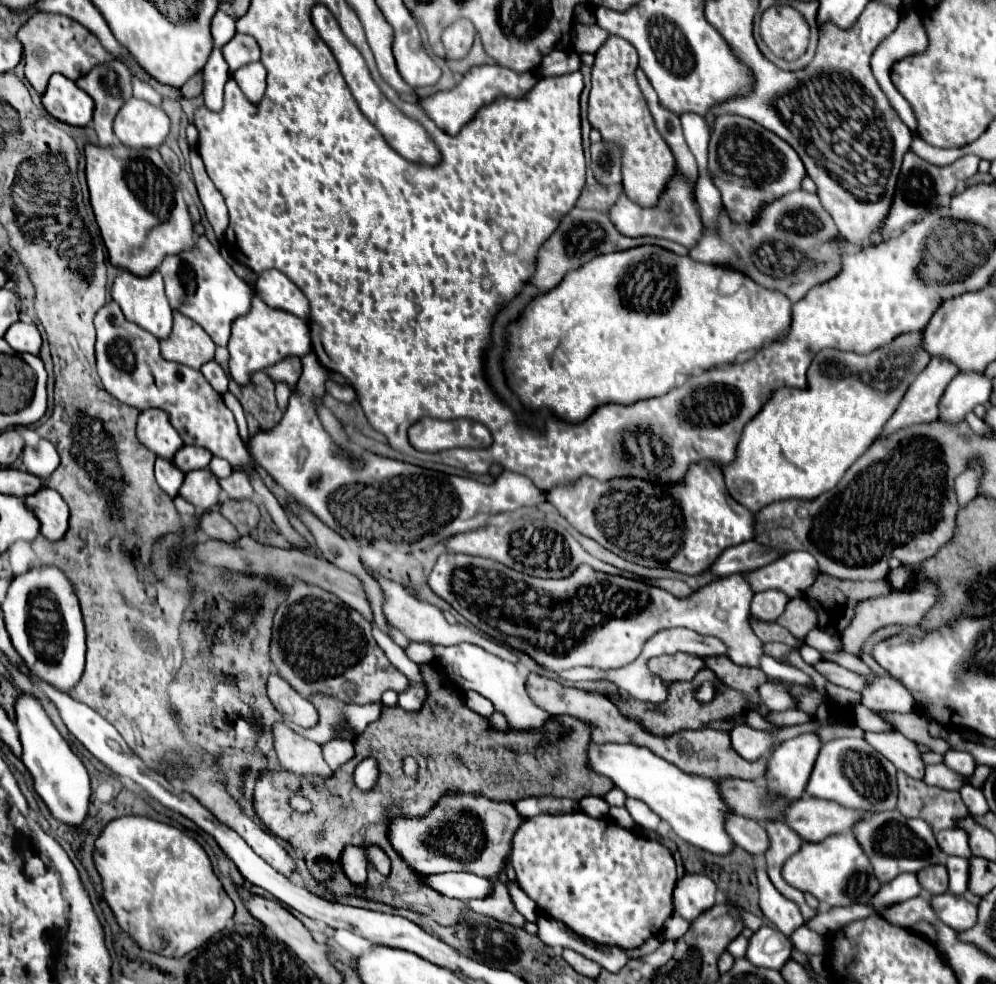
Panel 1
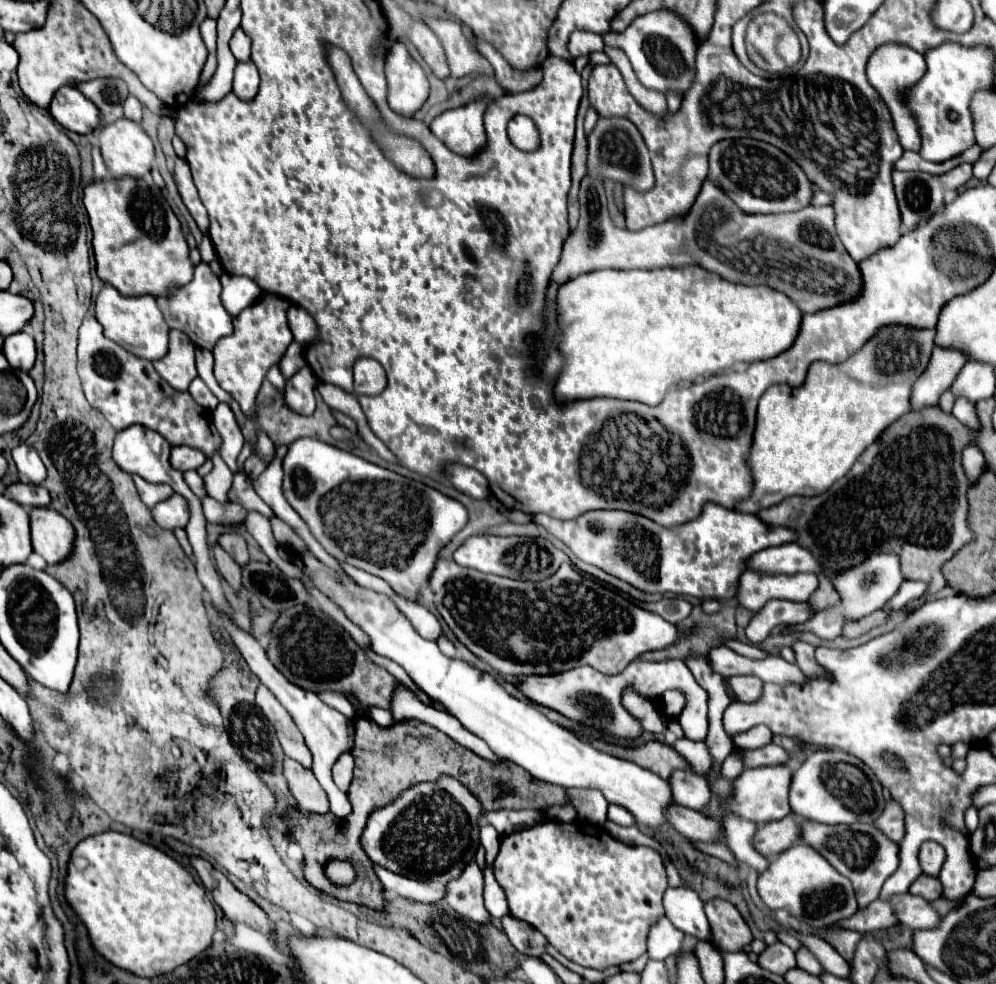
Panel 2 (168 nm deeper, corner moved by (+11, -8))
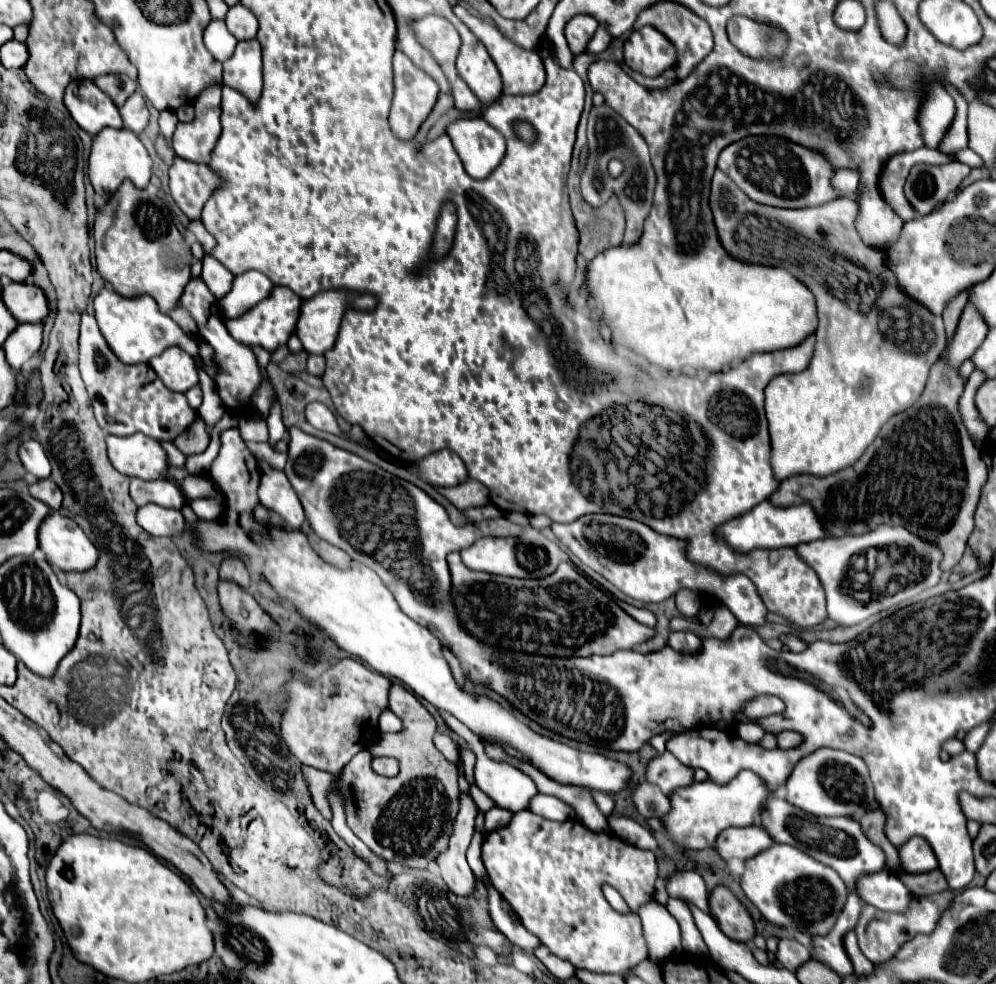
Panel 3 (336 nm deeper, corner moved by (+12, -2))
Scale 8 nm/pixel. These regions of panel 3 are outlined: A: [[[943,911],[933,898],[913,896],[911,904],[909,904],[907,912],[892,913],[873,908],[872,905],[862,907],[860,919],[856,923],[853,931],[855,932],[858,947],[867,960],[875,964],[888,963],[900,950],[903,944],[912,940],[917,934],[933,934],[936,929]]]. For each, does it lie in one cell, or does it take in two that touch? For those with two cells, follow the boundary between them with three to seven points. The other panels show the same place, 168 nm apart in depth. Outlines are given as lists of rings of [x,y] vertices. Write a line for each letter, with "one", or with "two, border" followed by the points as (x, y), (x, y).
A: one

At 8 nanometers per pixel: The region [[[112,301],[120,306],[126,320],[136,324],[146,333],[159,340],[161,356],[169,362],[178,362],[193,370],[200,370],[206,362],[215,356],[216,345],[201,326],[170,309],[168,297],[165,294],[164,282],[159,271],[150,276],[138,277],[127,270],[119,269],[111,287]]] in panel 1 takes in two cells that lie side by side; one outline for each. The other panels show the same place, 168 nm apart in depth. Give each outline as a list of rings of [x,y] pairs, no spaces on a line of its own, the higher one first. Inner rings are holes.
[[[119,269],[110,294],[112,301],[122,309],[126,320],[136,324],[140,329],[146,330],[146,333],[152,334],[152,337],[159,341],[169,338],[173,330],[173,311],[170,309],[159,271],[153,272],[150,276],[138,277],[127,270]]]
[[[173,313],[173,330],[169,338],[159,341],[161,356],[169,362],[178,362],[183,366],[189,366],[193,370],[200,370],[206,362],[215,356],[216,345],[212,338],[203,330],[201,326],[179,313]]]

